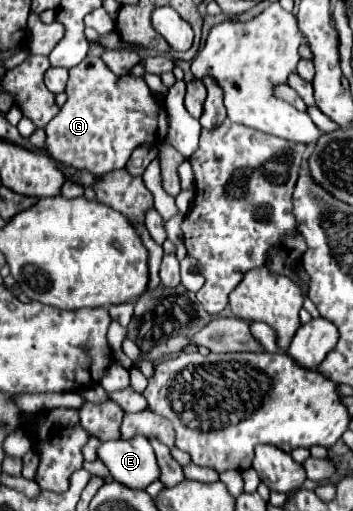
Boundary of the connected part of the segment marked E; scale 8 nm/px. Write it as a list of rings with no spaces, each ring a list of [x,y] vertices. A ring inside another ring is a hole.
[[[142,435],[100,443],[98,459],[108,467],[116,481],[130,489],[146,489],[146,485],[160,475],[154,451]]]

